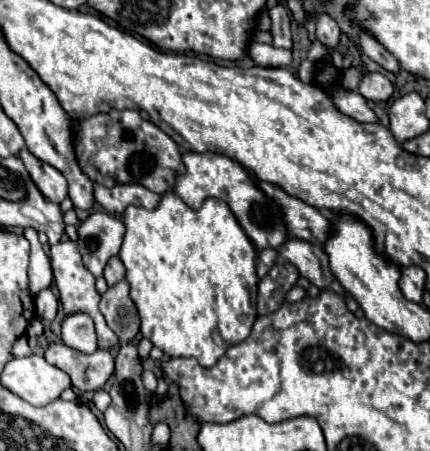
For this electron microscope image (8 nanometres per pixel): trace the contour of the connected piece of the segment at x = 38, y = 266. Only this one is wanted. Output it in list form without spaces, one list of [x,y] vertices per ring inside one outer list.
[[[25,228],[25,238],[31,244],[31,264],[29,264],[29,276],[31,276],[31,288],[35,288],[35,294],[43,288],[51,286],[51,266],[49,258],[41,248],[41,242],[37,238],[37,232],[33,228]]]

